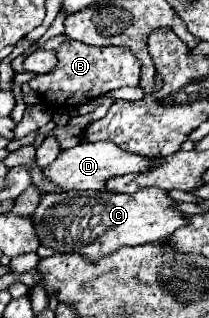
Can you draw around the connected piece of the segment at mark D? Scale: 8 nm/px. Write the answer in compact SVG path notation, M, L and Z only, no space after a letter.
M98 141L98 143L80 143L72 149L66 149L58 155L58 159L46 167L42 173L56 185L66 189L92 189L102 191L106 181L112 177L128 175L128 173L148 173L152 167L158 165L158 157L142 157L120 149L112 141Z

